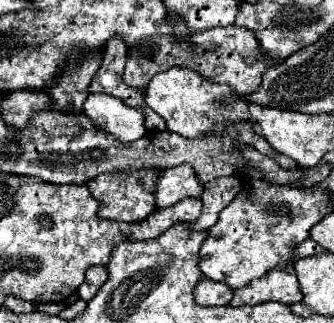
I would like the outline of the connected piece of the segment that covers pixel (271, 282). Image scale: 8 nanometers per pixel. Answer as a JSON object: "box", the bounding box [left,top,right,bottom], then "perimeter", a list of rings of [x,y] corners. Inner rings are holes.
{"box":[230,266,302,306],"perimeter":[[[276,266],[274,270],[270,270],[270,274],[264,274],[262,278],[236,288],[230,306],[260,304],[268,300],[276,300],[282,304],[294,304],[302,300],[294,266]]]}

